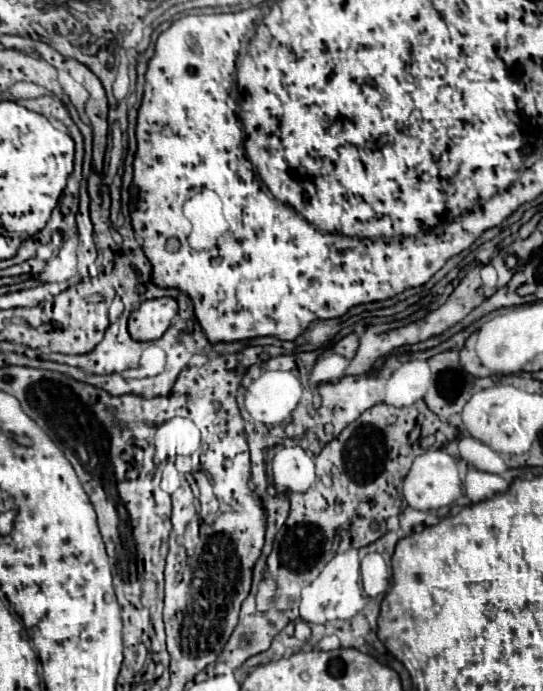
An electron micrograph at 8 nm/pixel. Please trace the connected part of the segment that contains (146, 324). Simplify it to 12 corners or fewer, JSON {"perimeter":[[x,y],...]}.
{"perimeter":[[174,298],[144,300],[128,318],[138,342],[158,340],[178,314]]}

